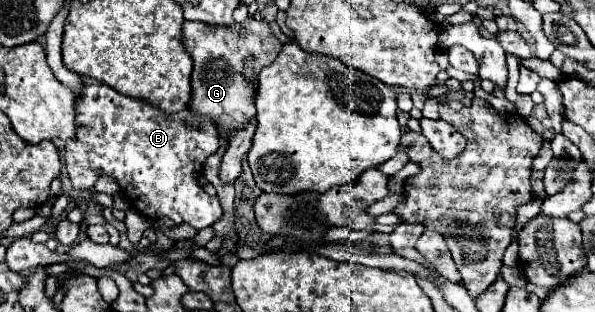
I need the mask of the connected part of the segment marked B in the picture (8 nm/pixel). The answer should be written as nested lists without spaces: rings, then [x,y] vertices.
[[[91,77],[81,81],[83,89],[75,99],[77,137],[65,147],[73,189],[87,191],[99,177],[113,177],[129,207],[147,219],[167,217],[175,225],[187,223],[197,231],[217,223],[223,217],[221,203],[199,185],[205,159],[219,149],[217,125],[197,117],[189,107],[169,115],[149,101],[127,97]]]

